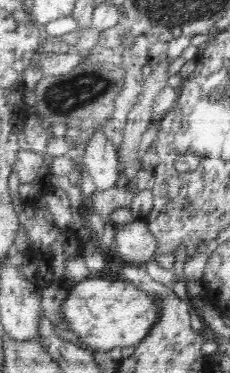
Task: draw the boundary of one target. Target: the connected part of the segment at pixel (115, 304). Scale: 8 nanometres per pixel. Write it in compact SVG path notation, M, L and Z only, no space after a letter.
M94 274L69 285L62 305L62 318L66 328L64 334L73 337L81 346L87 345L95 354L124 346L136 347L159 320L159 305L155 297L133 282L109 281Z

